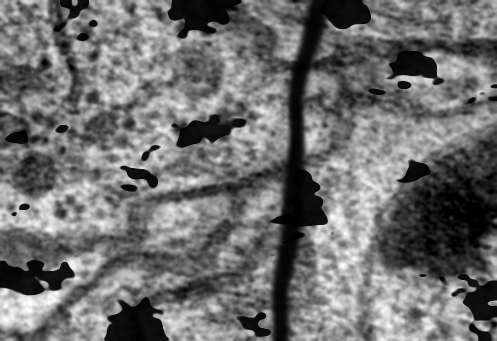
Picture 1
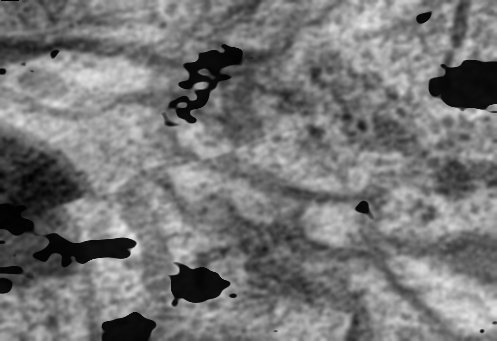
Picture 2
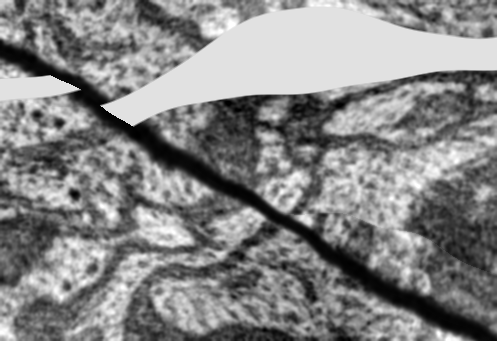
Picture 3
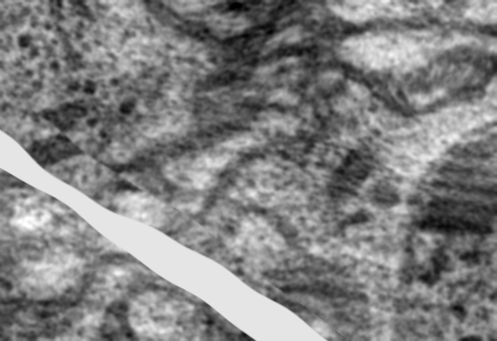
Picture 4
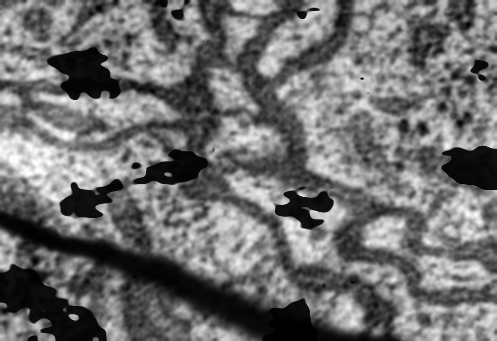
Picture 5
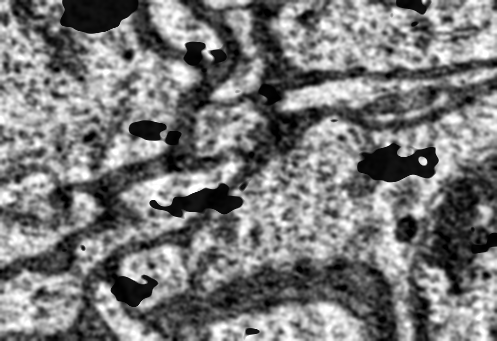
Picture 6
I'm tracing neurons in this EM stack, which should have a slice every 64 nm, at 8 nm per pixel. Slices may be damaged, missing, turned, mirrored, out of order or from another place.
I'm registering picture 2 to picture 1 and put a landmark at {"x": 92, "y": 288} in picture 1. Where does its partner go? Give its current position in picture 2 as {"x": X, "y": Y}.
{"x": 396, "y": 292}

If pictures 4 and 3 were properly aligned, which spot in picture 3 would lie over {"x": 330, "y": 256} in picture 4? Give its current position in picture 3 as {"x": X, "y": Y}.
{"x": 353, "y": 312}

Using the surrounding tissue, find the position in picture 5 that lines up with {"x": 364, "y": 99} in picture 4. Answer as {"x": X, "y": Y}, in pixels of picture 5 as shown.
{"x": 123, "y": 145}

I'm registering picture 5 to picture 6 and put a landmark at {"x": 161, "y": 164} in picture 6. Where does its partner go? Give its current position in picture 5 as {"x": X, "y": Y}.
{"x": 329, "y": 181}

